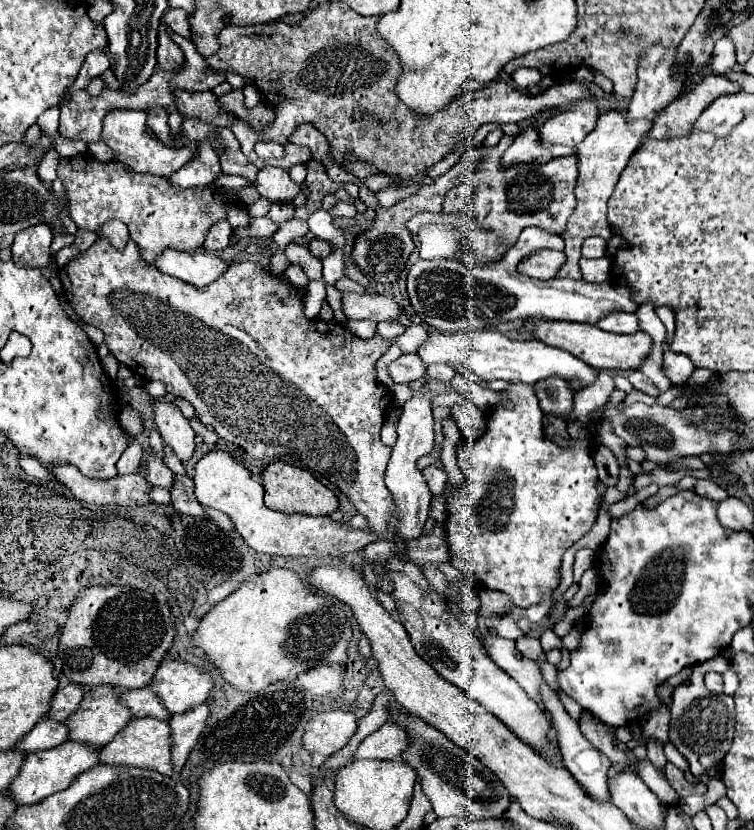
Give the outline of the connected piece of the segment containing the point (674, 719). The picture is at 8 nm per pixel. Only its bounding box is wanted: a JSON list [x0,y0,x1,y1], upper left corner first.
[669,678,735,776]

